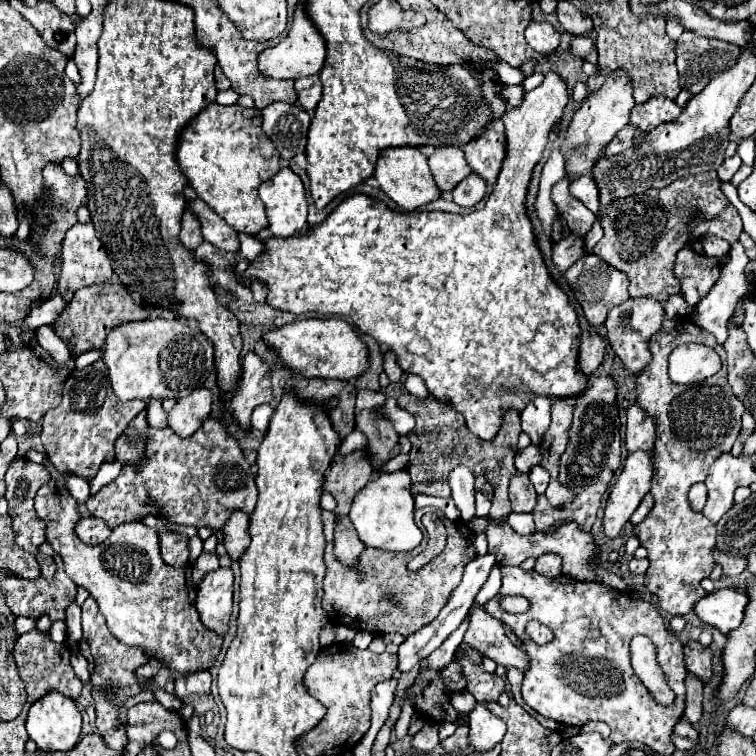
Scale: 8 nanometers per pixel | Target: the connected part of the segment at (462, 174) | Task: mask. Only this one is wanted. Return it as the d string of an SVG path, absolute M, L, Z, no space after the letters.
M460 147L434 149L434 153L428 157L428 163L442 193L452 191L462 179L474 173L470 165L466 163L464 151Z

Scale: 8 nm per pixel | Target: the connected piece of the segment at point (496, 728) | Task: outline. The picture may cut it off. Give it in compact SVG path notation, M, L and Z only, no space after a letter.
M476 703L468 719L470 719L470 745L476 751L488 751L502 741L506 733L506 723L492 711L488 711L486 705Z

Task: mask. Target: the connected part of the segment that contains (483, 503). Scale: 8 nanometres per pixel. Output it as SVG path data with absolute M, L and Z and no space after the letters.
M475 489L475 513L478 517L486 517L491 508L490 500L479 490Z

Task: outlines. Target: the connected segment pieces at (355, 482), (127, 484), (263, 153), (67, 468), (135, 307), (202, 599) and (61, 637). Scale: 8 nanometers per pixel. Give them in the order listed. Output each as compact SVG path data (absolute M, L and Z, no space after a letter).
M356 449L354 453L334 457L324 487L338 501L336 515L348 515L354 495L368 483L370 477L372 465L366 457L366 451Z
M208 417L204 425L192 437L186 437L186 439L178 437L170 427L168 429L150 427L148 443L146 443L146 459L138 466L122 467L122 473L112 483L102 487L96 495L92 495L86 501L86 505L88 505L88 511L94 517L100 517L110 529L114 529L120 523L138 521L146 514L163 516L174 523L174 513L176 517L180 517L180 525L222 529L234 511L244 511L248 515L254 511L256 499L258 499L258 489L254 479L256 479L256 473L252 465L246 461L238 441L228 433L228 429L220 421Z
M208 105L190 121L178 141L178 163L196 195L210 205L234 231L258 235L268 227L258 187L280 171L280 153L262 131L262 117L256 109L240 105Z
M104 361L74 371L62 389L62 403L42 419L42 443L52 465L64 475L76 475L88 483L104 463L114 461L114 441L128 427L132 417L146 409L144 401L120 401L108 381Z
M102 283L102 285L92 285L88 289L80 289L76 297L70 301L66 311L60 315L60 319L54 323L54 333L68 341L74 349L76 355L90 351L90 349L100 349L104 347L106 335L122 323L130 321L140 321L148 317L148 309L138 305L130 293L124 289L120 283Z
M220 567L204 577L198 587L196 609L200 621L210 631L226 637L228 623L232 615L232 597L234 597L234 577L232 569Z
M54 621L50 629L50 639L54 643L64 643L66 641L66 623L64 621Z

